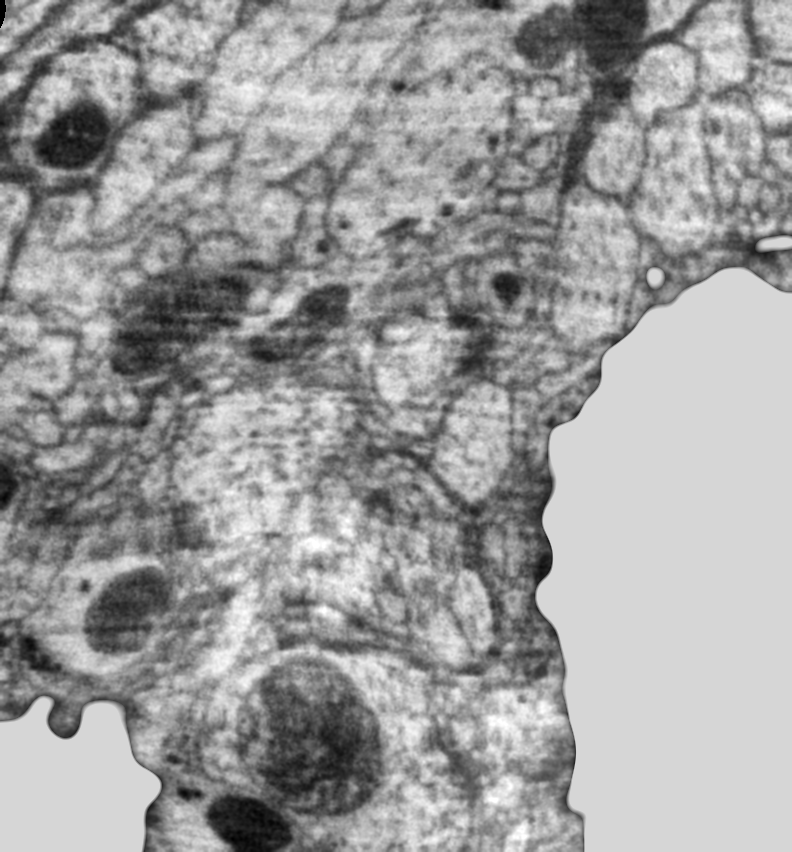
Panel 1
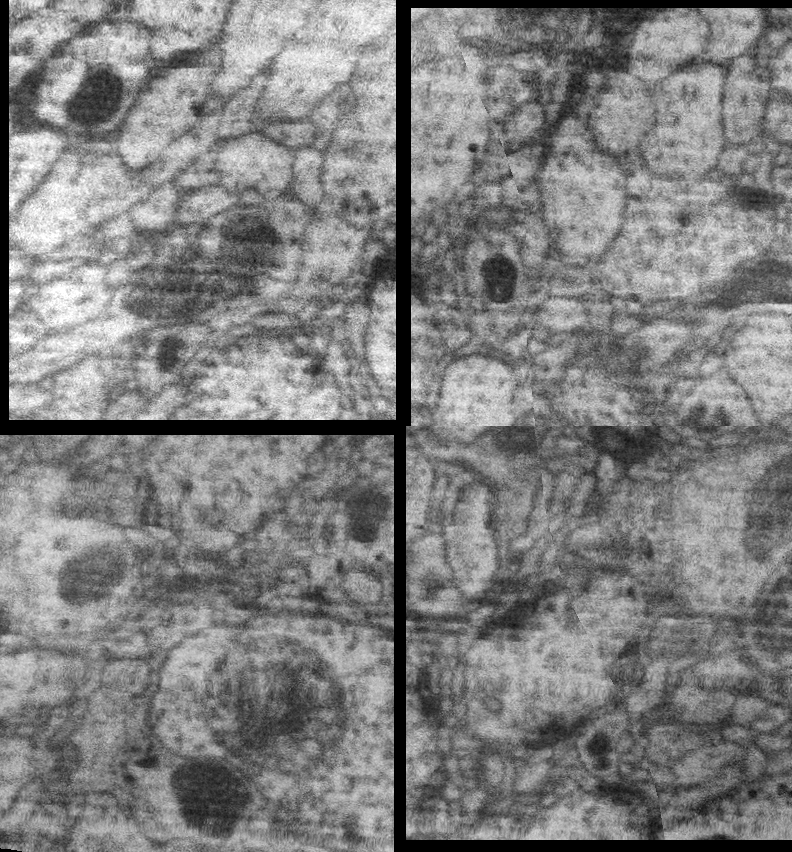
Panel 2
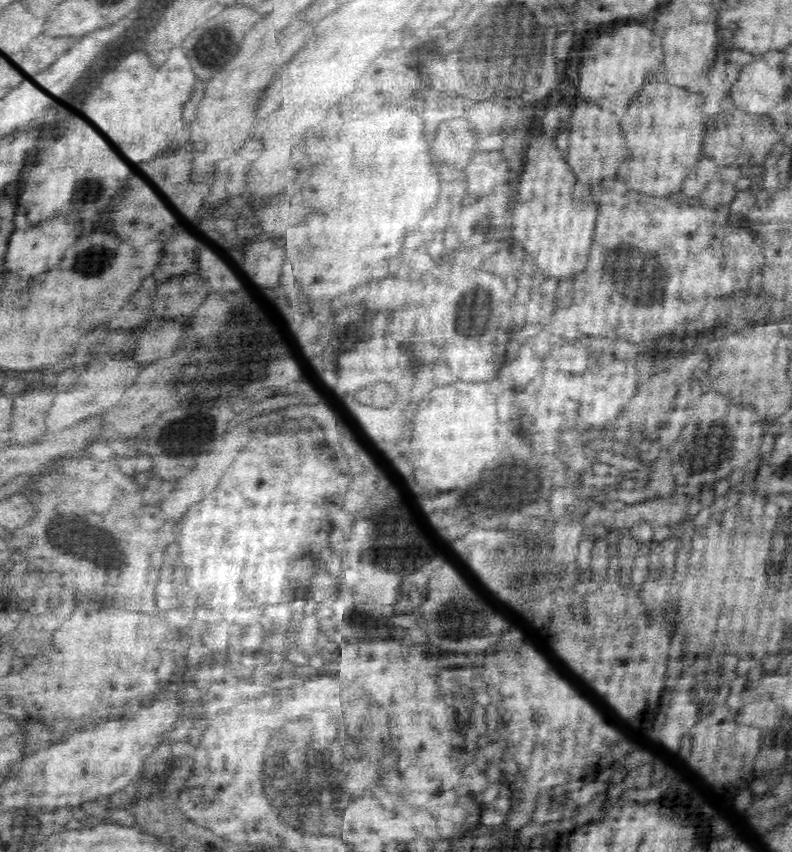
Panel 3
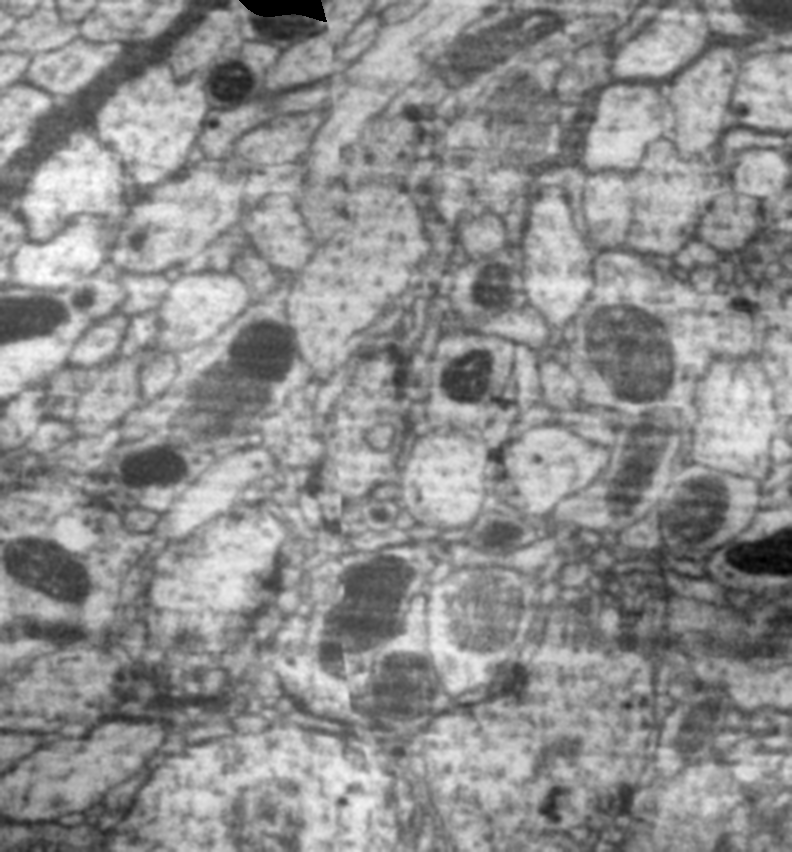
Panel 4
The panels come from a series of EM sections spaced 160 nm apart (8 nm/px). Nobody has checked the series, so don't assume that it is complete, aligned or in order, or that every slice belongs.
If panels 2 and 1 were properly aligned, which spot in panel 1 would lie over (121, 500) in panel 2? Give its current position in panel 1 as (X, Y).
(151, 534)

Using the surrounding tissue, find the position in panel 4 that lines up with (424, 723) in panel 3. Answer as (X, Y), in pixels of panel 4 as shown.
(368, 817)

